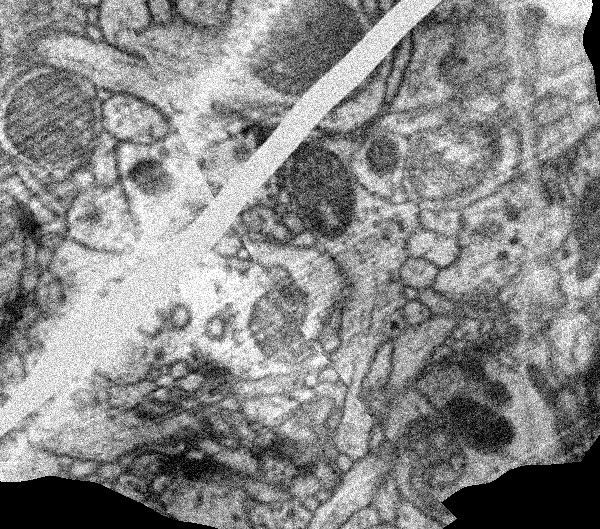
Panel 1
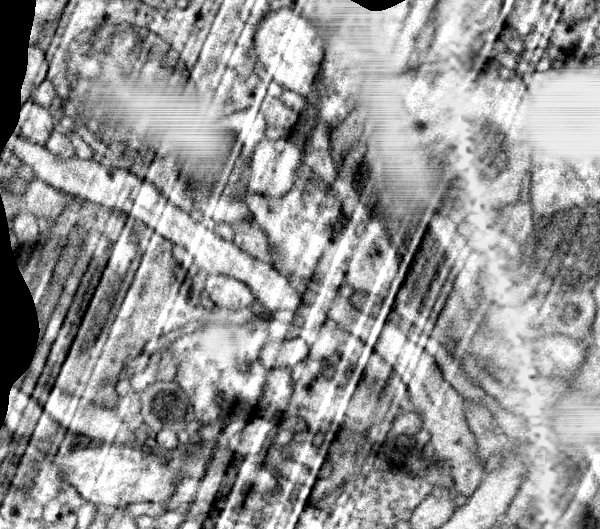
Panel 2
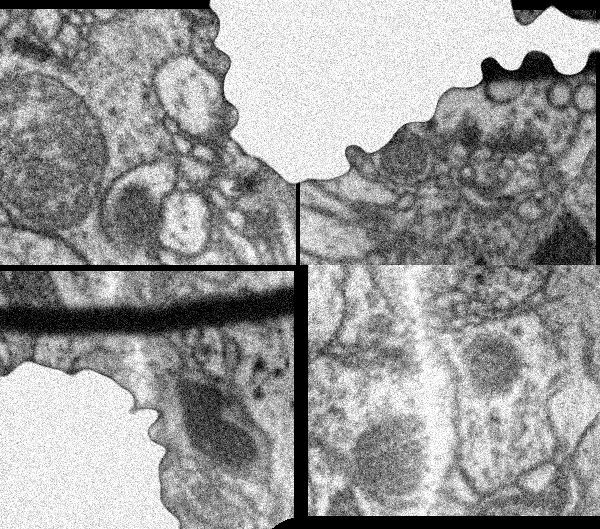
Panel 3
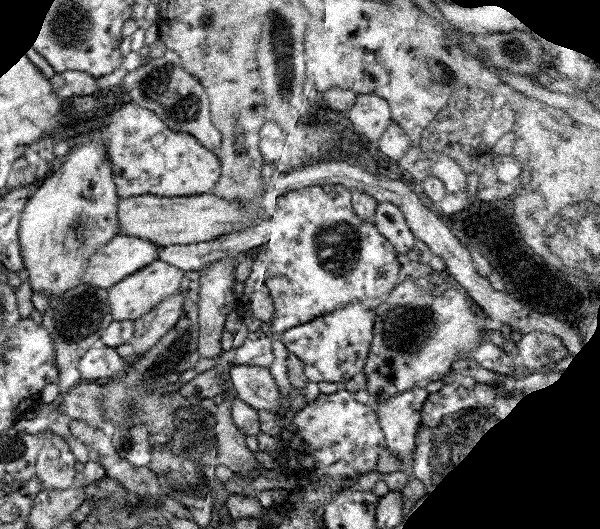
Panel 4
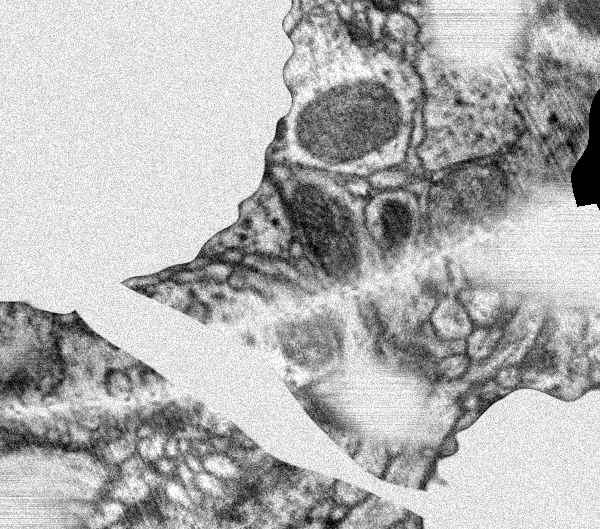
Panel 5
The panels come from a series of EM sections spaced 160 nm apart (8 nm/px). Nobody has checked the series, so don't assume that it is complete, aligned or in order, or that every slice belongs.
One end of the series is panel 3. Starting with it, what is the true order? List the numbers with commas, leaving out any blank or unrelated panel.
3, 2, 5, 1, 4

